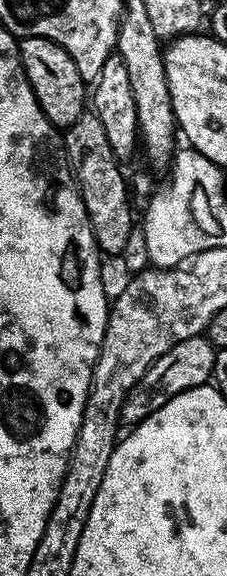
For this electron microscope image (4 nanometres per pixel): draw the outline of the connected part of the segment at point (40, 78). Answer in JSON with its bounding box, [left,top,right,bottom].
[19,38,87,128]

